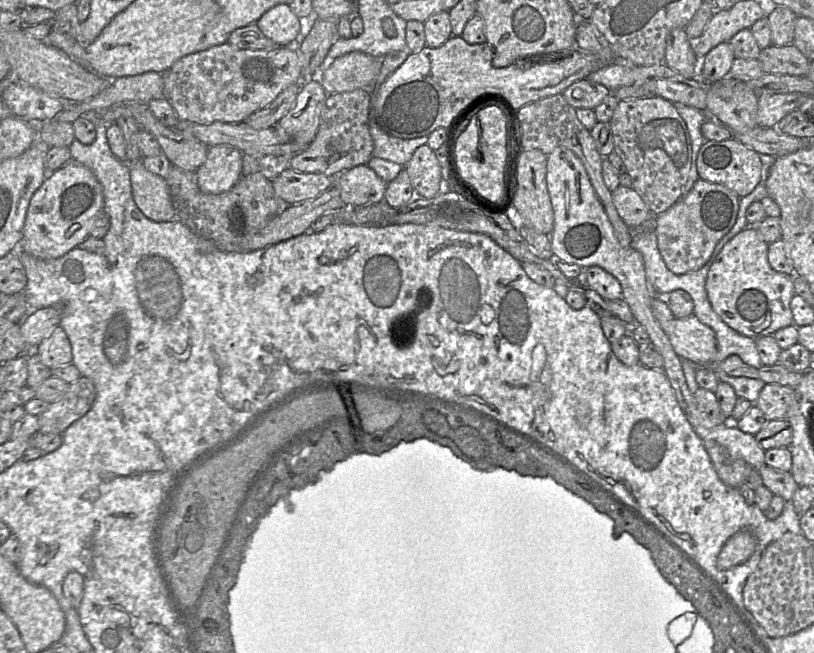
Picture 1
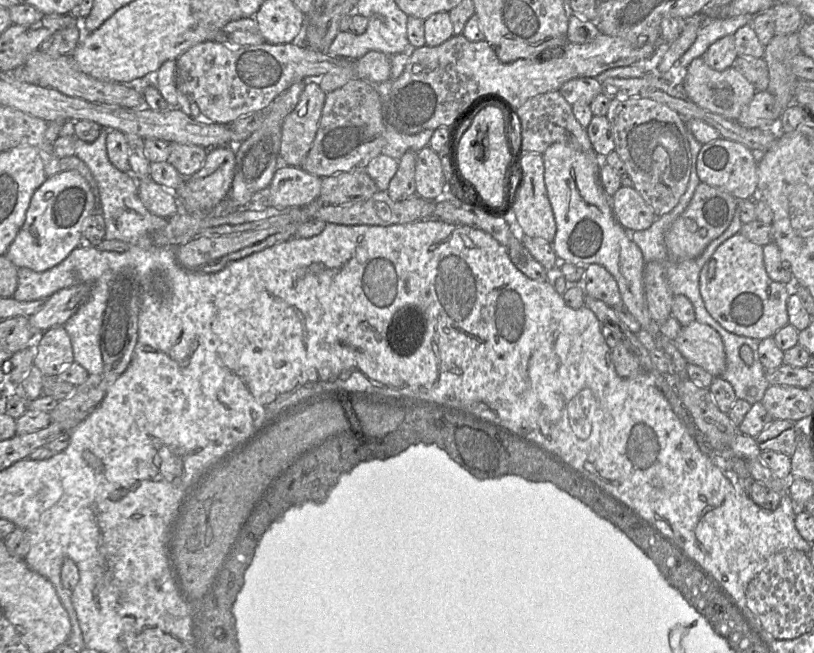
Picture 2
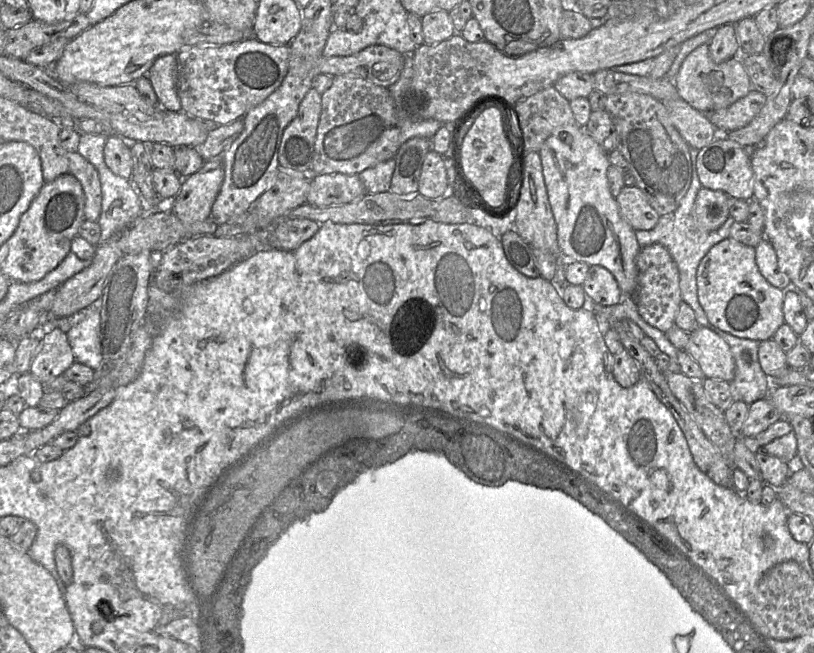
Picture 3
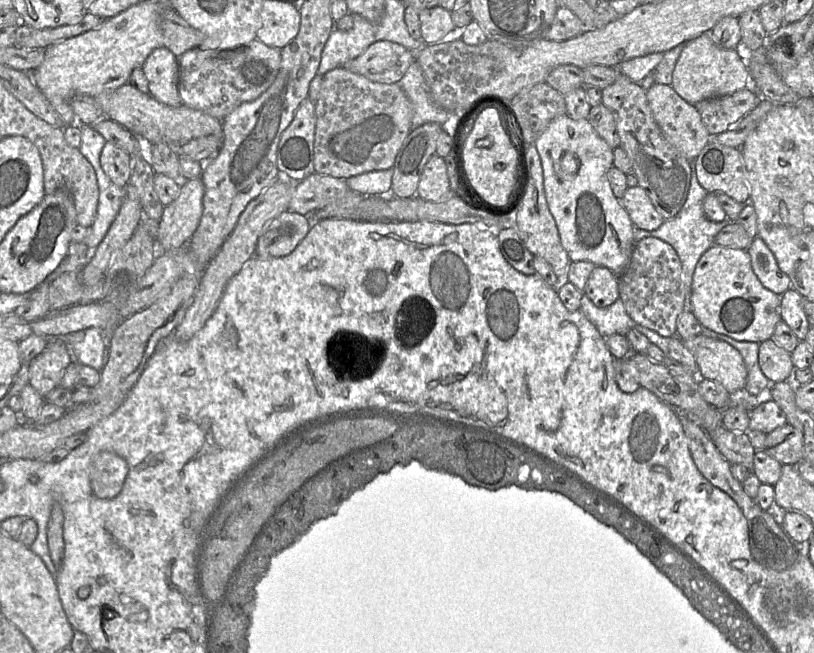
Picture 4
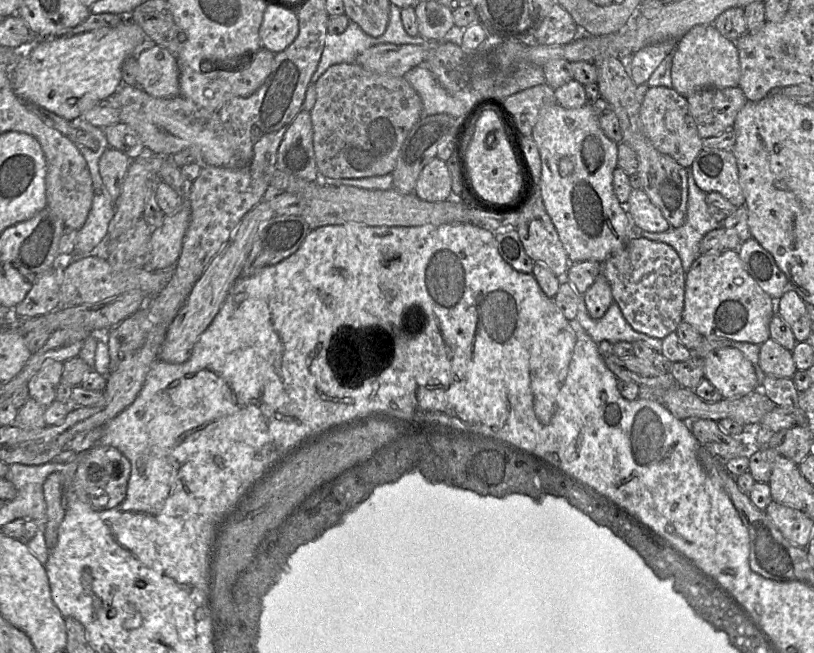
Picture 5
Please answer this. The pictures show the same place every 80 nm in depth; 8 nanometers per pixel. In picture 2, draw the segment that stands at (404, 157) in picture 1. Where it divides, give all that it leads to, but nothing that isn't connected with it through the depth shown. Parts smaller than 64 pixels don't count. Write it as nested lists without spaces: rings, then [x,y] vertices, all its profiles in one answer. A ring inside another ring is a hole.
[[[392,126],[385,128],[385,145],[381,154],[400,160],[405,152],[418,152],[429,145],[433,130],[424,130],[414,135],[405,135],[397,132]]]

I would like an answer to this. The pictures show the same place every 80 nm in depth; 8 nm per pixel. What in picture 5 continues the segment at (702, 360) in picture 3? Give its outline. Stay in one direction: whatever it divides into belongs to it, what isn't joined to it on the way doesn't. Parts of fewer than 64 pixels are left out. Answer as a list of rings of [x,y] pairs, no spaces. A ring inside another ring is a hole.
[[[733,347],[715,350],[704,358],[704,377],[724,399],[740,398],[761,389],[752,363]]]

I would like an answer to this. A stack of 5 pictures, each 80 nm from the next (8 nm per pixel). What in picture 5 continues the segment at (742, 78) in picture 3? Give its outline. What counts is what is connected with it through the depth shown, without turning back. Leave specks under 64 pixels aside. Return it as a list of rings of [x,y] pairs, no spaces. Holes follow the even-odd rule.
[[[714,24],[696,26],[677,42],[671,77],[674,90],[684,97],[706,88],[738,87],[741,69],[737,47]]]

